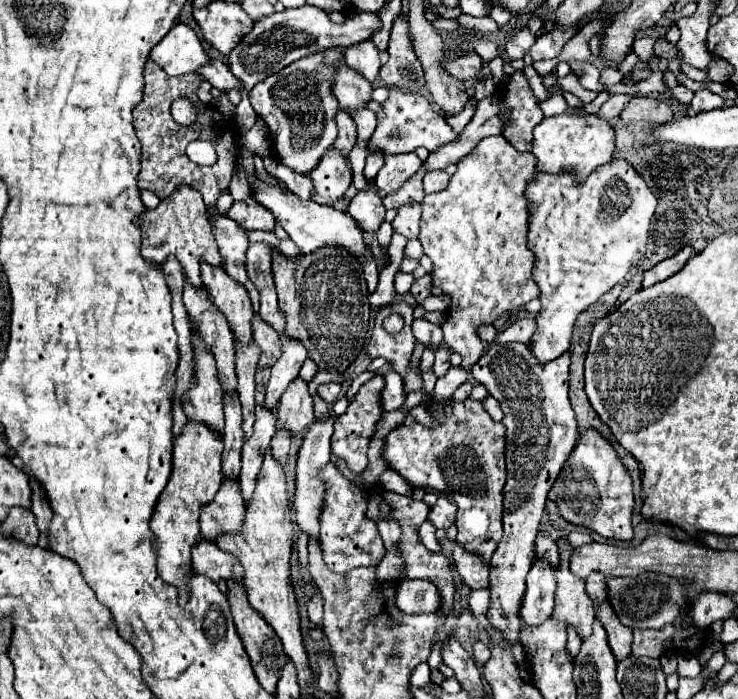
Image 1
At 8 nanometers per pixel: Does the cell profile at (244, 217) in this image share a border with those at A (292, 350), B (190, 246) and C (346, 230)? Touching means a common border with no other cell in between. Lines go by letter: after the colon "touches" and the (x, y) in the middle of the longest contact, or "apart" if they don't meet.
A: apart
B: apart
C: touches (266, 208)

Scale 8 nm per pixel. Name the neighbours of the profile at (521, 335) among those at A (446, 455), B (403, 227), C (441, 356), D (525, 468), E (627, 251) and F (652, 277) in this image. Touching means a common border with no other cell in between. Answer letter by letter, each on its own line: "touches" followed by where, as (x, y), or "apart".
A: apart
B: apart
C: apart
D: touches (512, 342)
E: touches (534, 331)
F: apart

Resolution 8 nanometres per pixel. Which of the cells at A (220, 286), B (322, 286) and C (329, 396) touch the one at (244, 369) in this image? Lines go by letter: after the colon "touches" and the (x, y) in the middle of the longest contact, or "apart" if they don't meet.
A: touches (244, 346)
B: apart
C: apart

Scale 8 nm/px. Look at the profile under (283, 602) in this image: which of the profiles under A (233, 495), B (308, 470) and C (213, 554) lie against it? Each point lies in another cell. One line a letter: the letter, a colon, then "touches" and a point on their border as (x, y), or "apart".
A: touches (235, 533)
B: touches (294, 520)
C: touches (235, 559)

